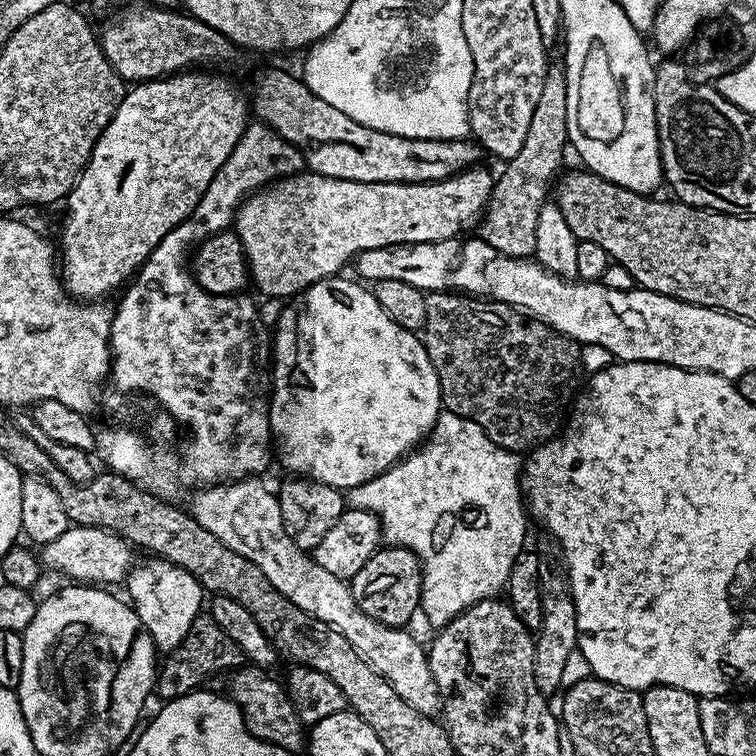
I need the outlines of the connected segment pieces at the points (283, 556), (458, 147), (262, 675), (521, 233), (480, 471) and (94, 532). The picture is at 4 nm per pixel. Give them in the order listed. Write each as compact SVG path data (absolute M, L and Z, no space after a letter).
M245 478L231 482L221 482L205 486L191 497L190 511L198 522L198 526L206 526L214 538L218 538L230 550L242 554L266 578L270 578L270 586L278 590L298 610L306 610L314 618L326 622L361 656L367 664L374 666L382 678L394 686L395 692L414 710L433 718L442 712L440 691L436 685L434 674L430 674L430 662L425 645L419 644L404 628L391 628L366 614L358 606L352 596L351 587L345 581L334 578L334 574L322 570L318 562L312 559L305 549L297 546L294 538L286 534L286 526L282 526L282 510L275 491L272 492L260 478Z
M272 68L257 78L250 108L259 123L286 138L304 155L305 165L320 176L350 182L433 184L481 163L482 148L475 139L415 140L362 126L362 122L354 122L330 102L322 102L299 75L291 76L280 68Z
M241 666L231 673L232 692L230 698L240 707L248 732L267 744L278 746L290 754L303 753L306 748L306 726L298 718L290 702L285 685L268 676L265 669L255 666Z
M552 62L549 63L544 75L542 94L539 95L538 103L535 105L530 127L527 129L526 138L523 139L522 150L507 161L508 169L498 176L498 195L491 201L486 212L486 220L488 216L486 239L502 255L528 258L535 253L540 207L546 202L547 196L544 195L547 192L549 195L552 171L563 162L564 148L566 152L568 147L566 74L563 63Z
M444 410L436 420L436 424L432 427L431 432L426 437L426 442L421 443L419 447L408 453L404 459L399 460L393 468L387 468L382 474L378 474L370 482L360 484L358 487L351 489L346 496L347 503L353 508L361 508L362 510L370 510L380 520L382 536L389 545L408 548L420 559L420 563L424 570L424 581L422 582L422 594L420 595L420 608L422 616L433 624L433 629L439 630L444 628L456 616L466 611L470 606L474 606L483 600L490 600L499 597L501 593L508 587L508 579L510 578L510 570L514 566L514 562L518 558L518 554L525 551L524 535L528 532L529 513L526 511L526 501L522 491L522 460L517 453L508 452L502 446L498 446L486 434L486 430L482 430L482 426L478 426L478 422L474 422L470 418L462 418L458 414Z
M70 526L54 542L43 545L38 555L45 569L59 574L72 582L79 582L89 586L112 586L125 579L134 567L132 560L133 545L115 536L105 528L81 528Z

